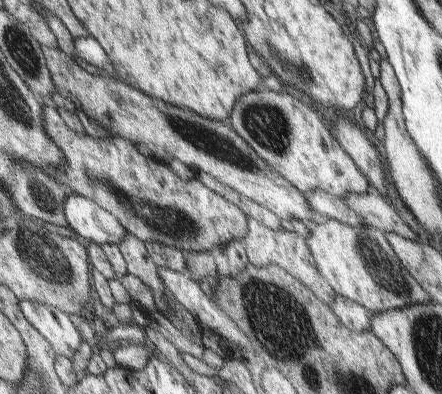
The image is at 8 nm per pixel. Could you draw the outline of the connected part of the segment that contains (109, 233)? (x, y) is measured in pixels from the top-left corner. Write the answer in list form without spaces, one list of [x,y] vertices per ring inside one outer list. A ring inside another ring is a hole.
[[[68,192],[63,210],[69,227],[76,234],[100,246],[118,245],[128,234],[117,216],[77,193]]]

